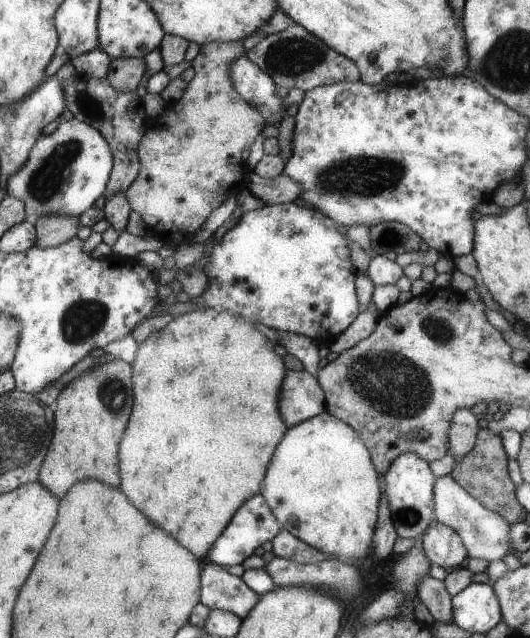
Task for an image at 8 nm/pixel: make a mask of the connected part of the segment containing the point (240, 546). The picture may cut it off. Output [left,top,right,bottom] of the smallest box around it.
[205,492,281,567]

